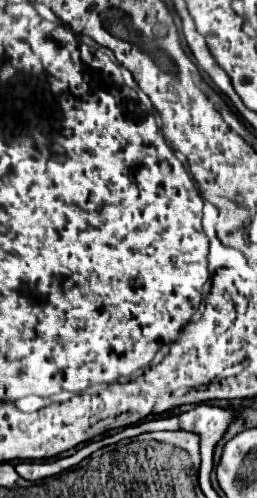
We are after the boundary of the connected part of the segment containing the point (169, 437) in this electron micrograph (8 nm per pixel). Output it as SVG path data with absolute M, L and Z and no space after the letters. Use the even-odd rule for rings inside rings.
M182 430L148 432L137 436L135 440L165 442L165 444L171 444L173 448L185 450L189 454L189 460L199 460L199 440L191 432Z

